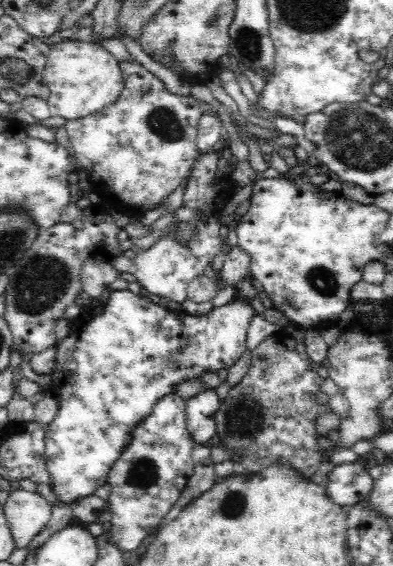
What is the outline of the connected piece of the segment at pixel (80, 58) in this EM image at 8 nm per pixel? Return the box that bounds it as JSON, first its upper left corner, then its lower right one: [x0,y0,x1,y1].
[43,39,124,122]

